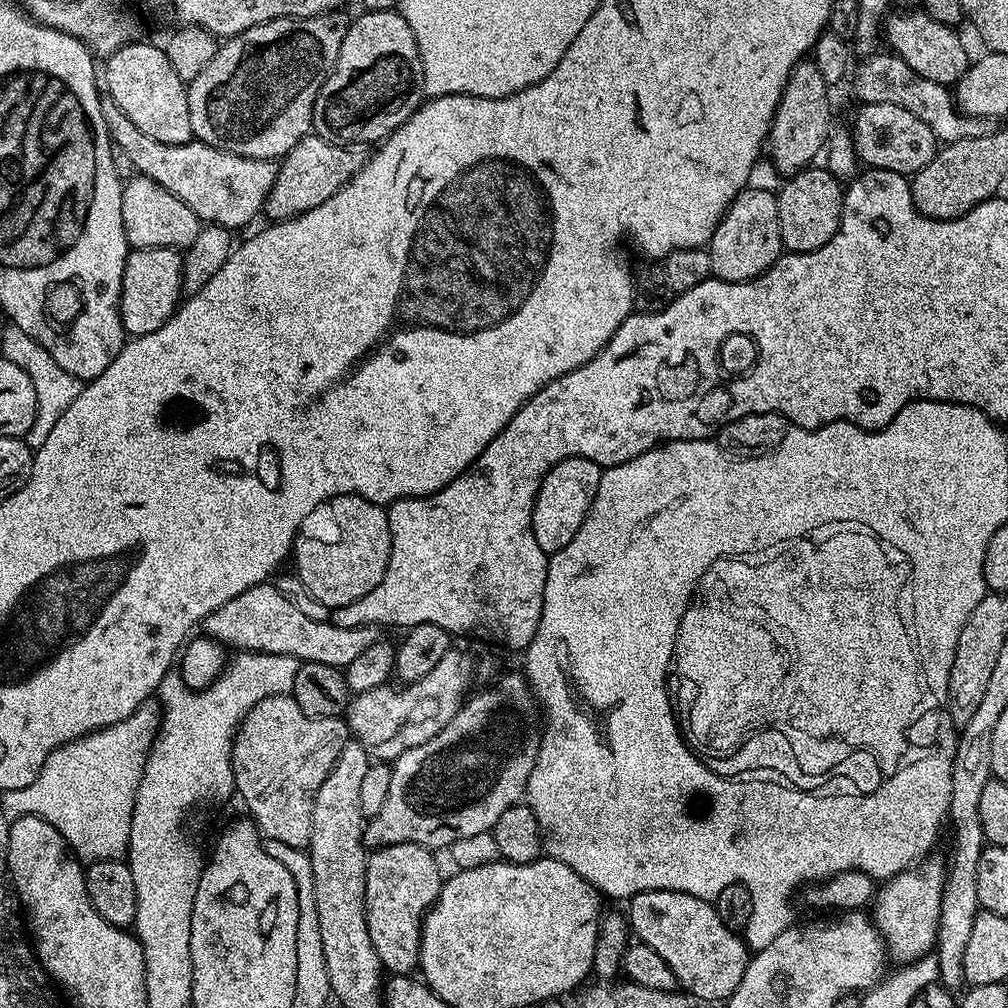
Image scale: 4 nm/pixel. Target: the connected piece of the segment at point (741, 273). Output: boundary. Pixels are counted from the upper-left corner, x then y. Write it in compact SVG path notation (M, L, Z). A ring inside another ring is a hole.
M755 186L741 190L718 222L706 247L715 279L737 284L758 278L763 272L770 270L785 251L782 230L778 226L776 192L767 192L766 189Z

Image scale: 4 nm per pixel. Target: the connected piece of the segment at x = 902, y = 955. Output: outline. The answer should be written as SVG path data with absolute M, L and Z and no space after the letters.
M925 858L919 864L899 872L879 885L870 908L870 919L875 924L889 957L903 966L929 955L935 949L940 929L940 911L946 887L946 864Z

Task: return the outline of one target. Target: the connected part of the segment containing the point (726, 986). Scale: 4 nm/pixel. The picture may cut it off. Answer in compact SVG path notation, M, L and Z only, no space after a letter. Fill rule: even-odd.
M658 890L637 892L631 897L629 904L632 905L626 908L626 915L635 939L639 943L650 946L650 950L656 951L657 954L662 954L666 966L674 970L677 985L685 993L691 994L697 1001L700 999L724 1002L734 994L734 990L738 990L738 982L742 982L742 974L746 974L750 951L748 952L747 946L736 937L737 933L724 924L709 901L681 892Z

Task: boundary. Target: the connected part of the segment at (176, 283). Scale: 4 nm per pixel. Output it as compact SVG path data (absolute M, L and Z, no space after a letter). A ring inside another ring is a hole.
M132 248L126 258L120 291L120 321L129 337L154 334L182 300L184 257L174 248Z

